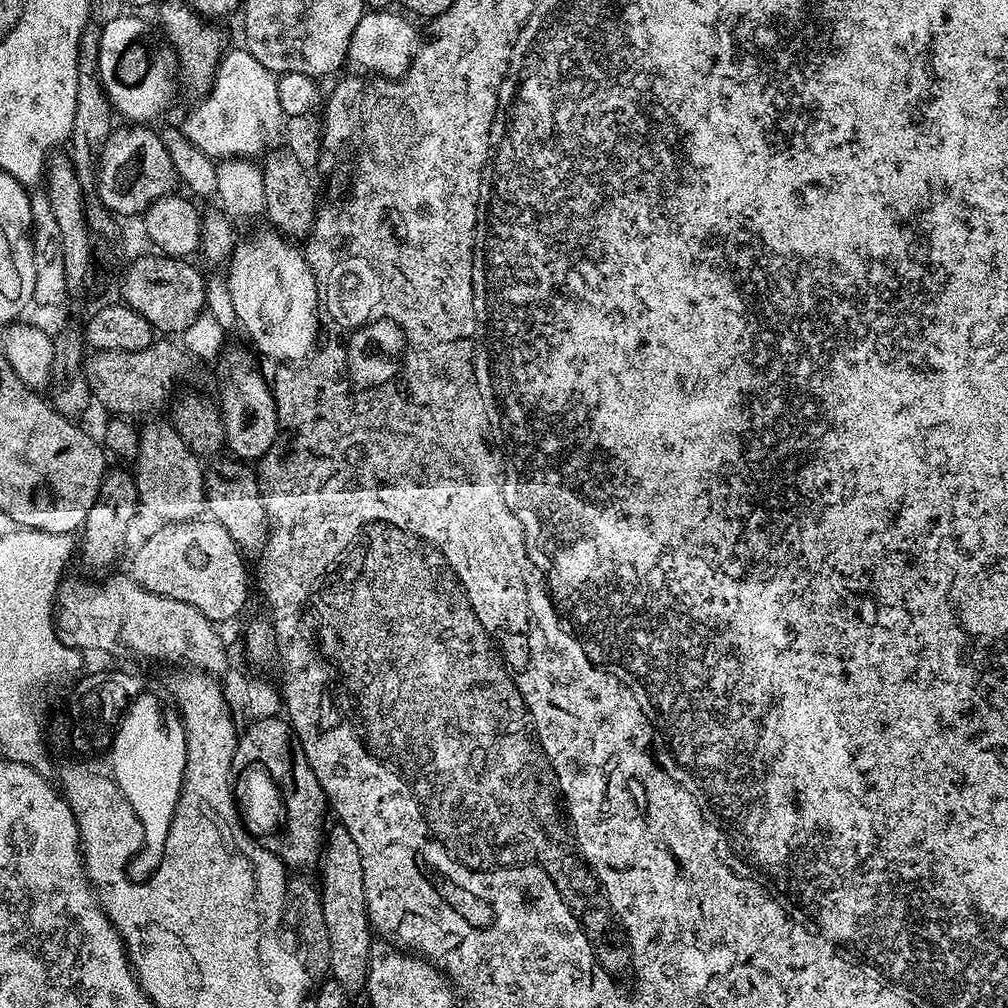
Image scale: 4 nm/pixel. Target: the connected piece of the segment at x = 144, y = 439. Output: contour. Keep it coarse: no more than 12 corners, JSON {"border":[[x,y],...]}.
{"border":[[169,421],[139,429],[133,476],[141,509],[199,519],[203,463]]}

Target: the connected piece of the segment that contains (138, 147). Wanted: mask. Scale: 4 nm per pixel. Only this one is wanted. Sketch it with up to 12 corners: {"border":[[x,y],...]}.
{"border":[[152,126],[117,127],[102,146],[95,195],[139,217],[178,184]]}

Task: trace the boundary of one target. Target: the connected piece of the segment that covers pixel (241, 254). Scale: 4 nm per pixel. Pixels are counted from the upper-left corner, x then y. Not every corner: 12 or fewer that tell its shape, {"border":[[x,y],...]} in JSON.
{"border":[[268,230],[226,270],[237,323],[276,362],[317,345],[303,251]]}

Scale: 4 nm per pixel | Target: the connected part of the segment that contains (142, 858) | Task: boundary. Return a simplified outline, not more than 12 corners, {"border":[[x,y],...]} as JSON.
{"border":[[145,692],[108,751],[156,869],[184,787],[183,721]]}

